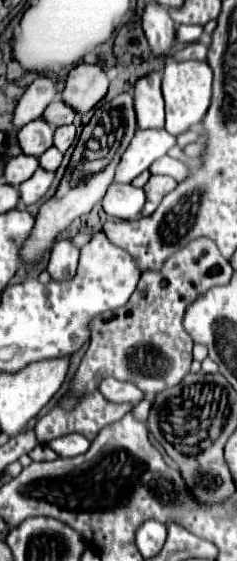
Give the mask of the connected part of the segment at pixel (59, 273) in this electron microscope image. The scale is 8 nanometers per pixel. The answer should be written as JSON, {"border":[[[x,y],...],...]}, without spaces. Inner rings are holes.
{"border":[[[70,238],[58,240],[52,248],[50,254],[50,262],[46,266],[46,270],[50,272],[52,280],[62,282],[62,280],[72,280],[76,274],[76,266],[78,266],[78,248],[72,244]]]}

